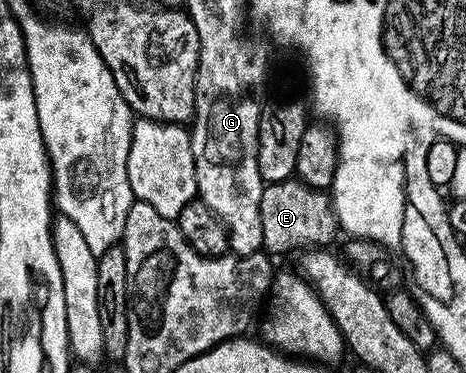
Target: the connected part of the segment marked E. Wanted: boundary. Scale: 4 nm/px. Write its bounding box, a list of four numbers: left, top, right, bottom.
[261,177,341,256]

